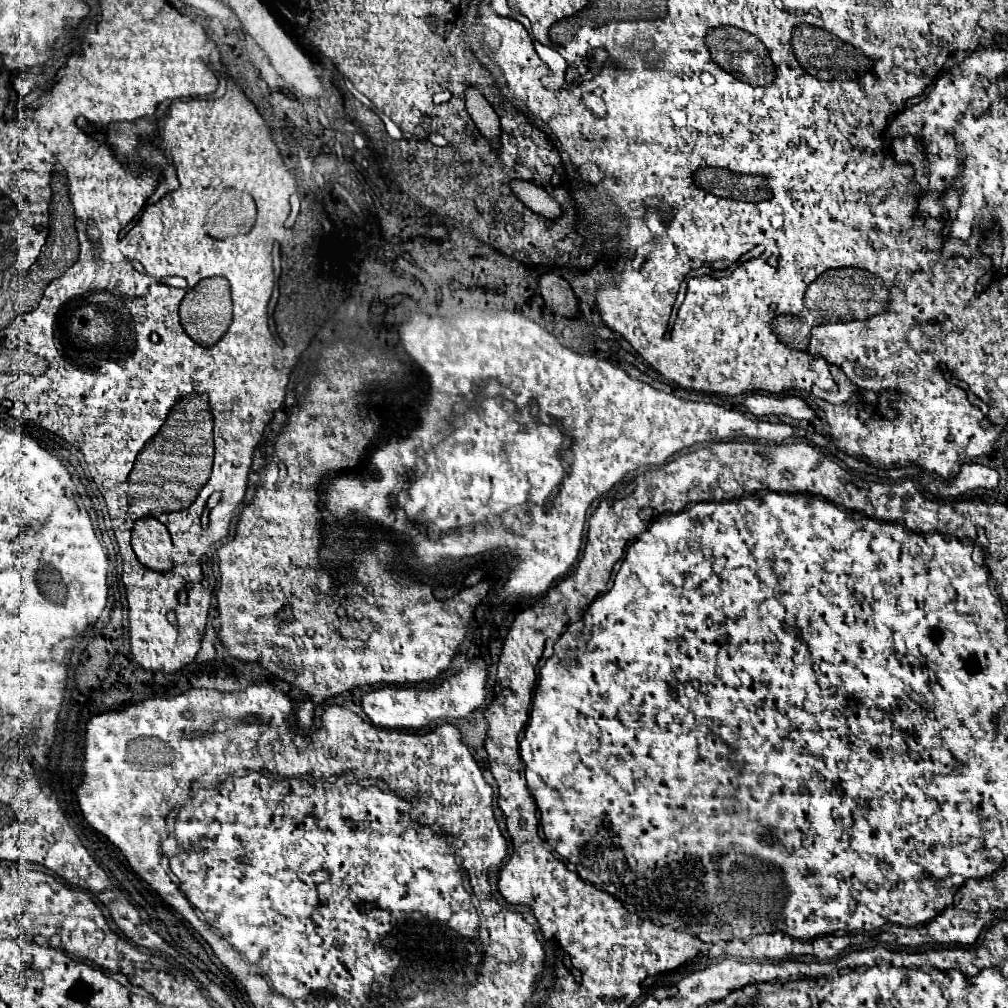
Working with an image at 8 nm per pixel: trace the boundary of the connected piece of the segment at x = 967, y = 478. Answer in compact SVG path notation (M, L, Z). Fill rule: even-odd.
M964 465L960 473L946 483L942 489L948 497L964 495L972 489L996 489L998 487L998 471L984 465Z

